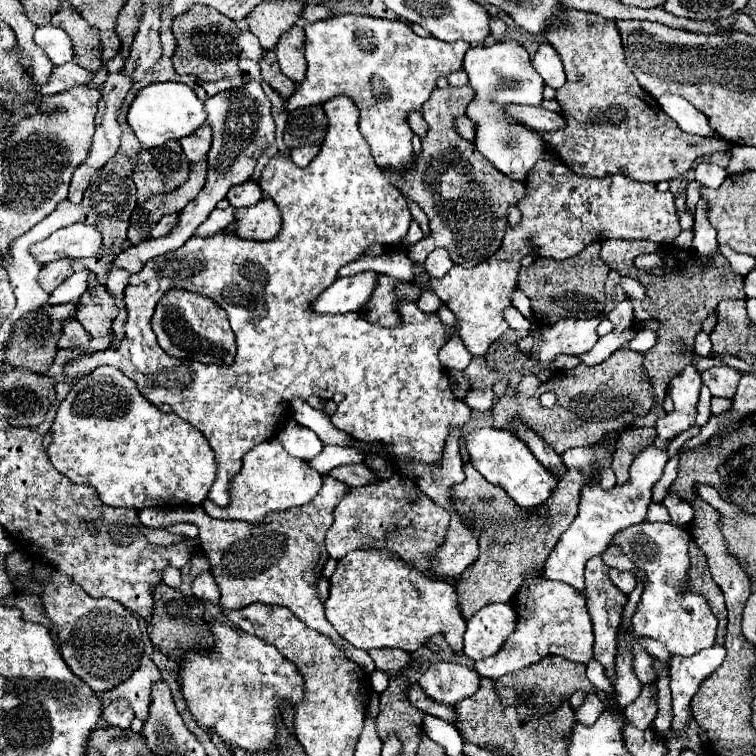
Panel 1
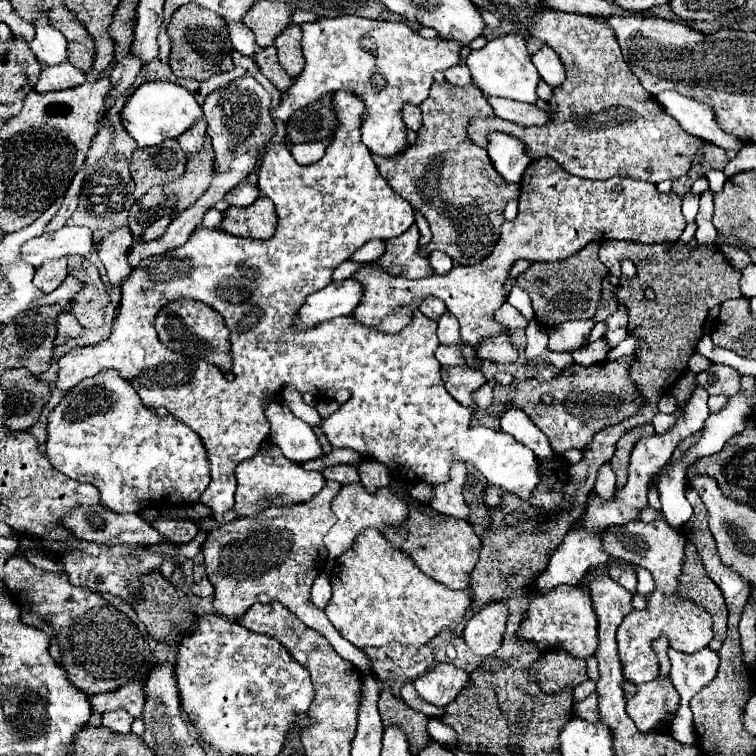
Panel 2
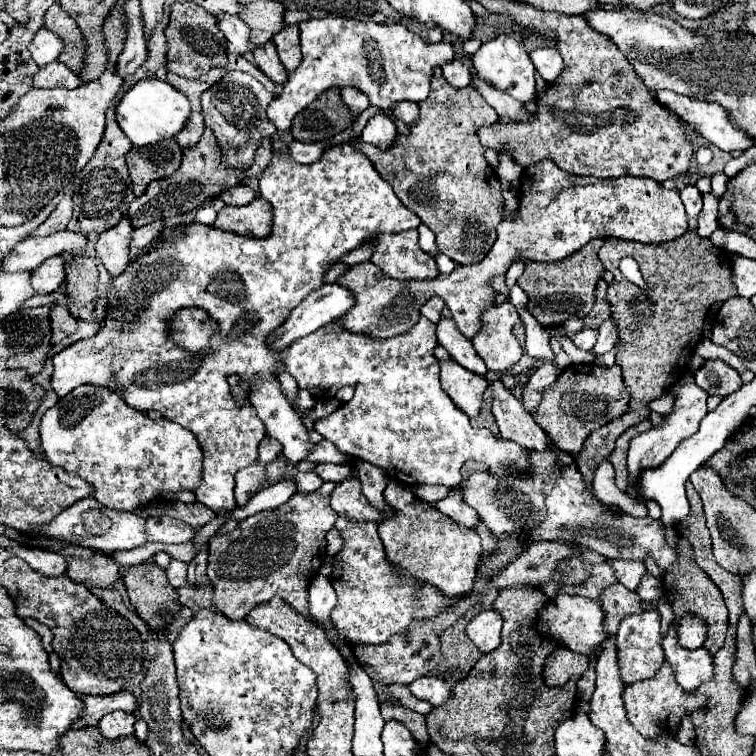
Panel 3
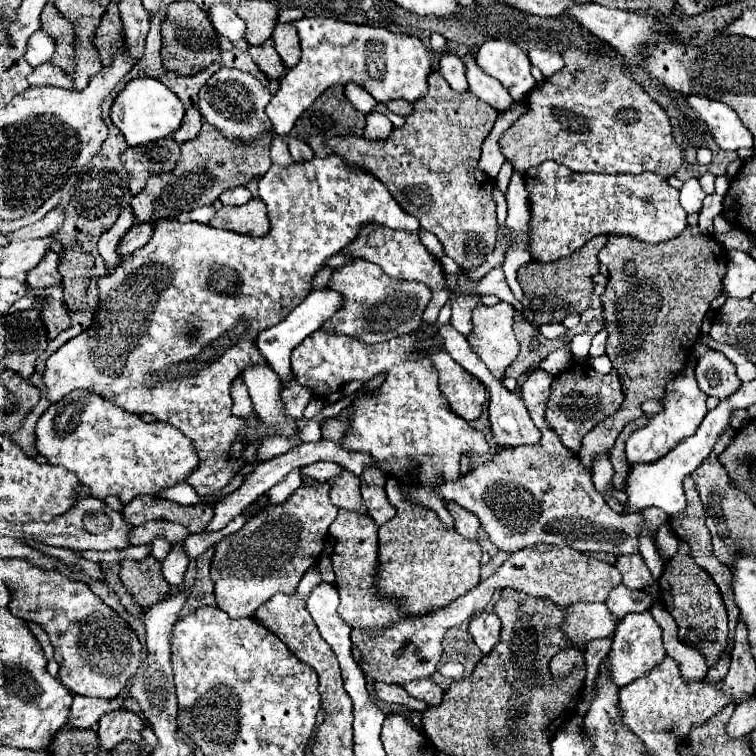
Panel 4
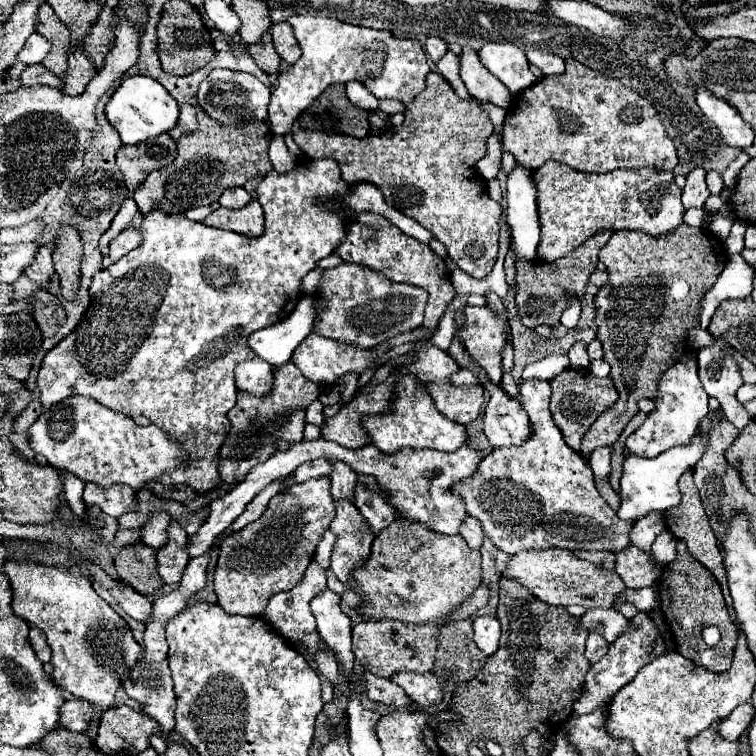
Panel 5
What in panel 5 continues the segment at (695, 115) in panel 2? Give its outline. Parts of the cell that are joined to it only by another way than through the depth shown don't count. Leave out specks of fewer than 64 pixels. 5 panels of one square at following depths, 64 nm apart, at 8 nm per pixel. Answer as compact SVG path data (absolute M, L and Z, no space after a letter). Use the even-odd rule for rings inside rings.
M698 88L696 102L698 102L700 110L708 116L708 120L712 120L720 128L720 134L726 144L738 146L738 148L752 146L754 130L750 124L746 124L742 120L740 112L734 106L730 106L722 98L716 98L706 88Z

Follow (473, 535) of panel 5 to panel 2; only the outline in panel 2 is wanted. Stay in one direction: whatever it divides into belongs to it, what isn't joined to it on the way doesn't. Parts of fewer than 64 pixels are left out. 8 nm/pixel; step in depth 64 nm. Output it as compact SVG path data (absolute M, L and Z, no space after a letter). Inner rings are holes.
M452 464L452 480L448 484L434 486L434 500L430 502L432 508L446 516L470 520L470 508L462 496L464 482L466 482L466 466Z

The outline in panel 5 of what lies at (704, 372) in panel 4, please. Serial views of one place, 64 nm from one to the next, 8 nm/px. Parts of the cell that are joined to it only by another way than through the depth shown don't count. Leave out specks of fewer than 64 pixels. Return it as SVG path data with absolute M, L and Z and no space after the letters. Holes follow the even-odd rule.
M714 338L710 346L700 348L698 374L706 394L716 398L726 418L742 430L750 422L750 414L736 400L736 390L744 384L744 380L740 376L740 366L730 350L730 344L722 338Z

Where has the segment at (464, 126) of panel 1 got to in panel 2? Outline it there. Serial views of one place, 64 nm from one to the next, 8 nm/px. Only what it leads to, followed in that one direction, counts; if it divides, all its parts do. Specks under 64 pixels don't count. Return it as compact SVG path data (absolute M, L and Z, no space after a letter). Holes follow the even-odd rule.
M536 10L532 26L522 26L530 36L554 48L566 68L566 80L552 90L552 98L548 100L550 108L546 114L550 122L544 126L520 126L506 124L506 120L498 120L496 116L472 120L468 136L474 144L486 148L490 132L504 132L524 142L530 160L552 158L566 172L592 180L628 176L658 184L662 180L680 178L690 170L692 158L704 140L684 132L680 124L664 112L658 100L642 88L626 64L616 36L612 36L600 20L582 14Z

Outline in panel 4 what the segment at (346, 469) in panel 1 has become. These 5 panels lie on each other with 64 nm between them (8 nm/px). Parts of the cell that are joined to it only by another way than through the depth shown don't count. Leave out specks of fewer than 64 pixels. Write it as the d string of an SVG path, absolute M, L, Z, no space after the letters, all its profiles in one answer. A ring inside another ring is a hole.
M316 462L316 464L304 466L300 470L300 476L302 478L314 478L316 482L330 482L340 474L340 470L342 468L338 464L334 464L334 462Z

